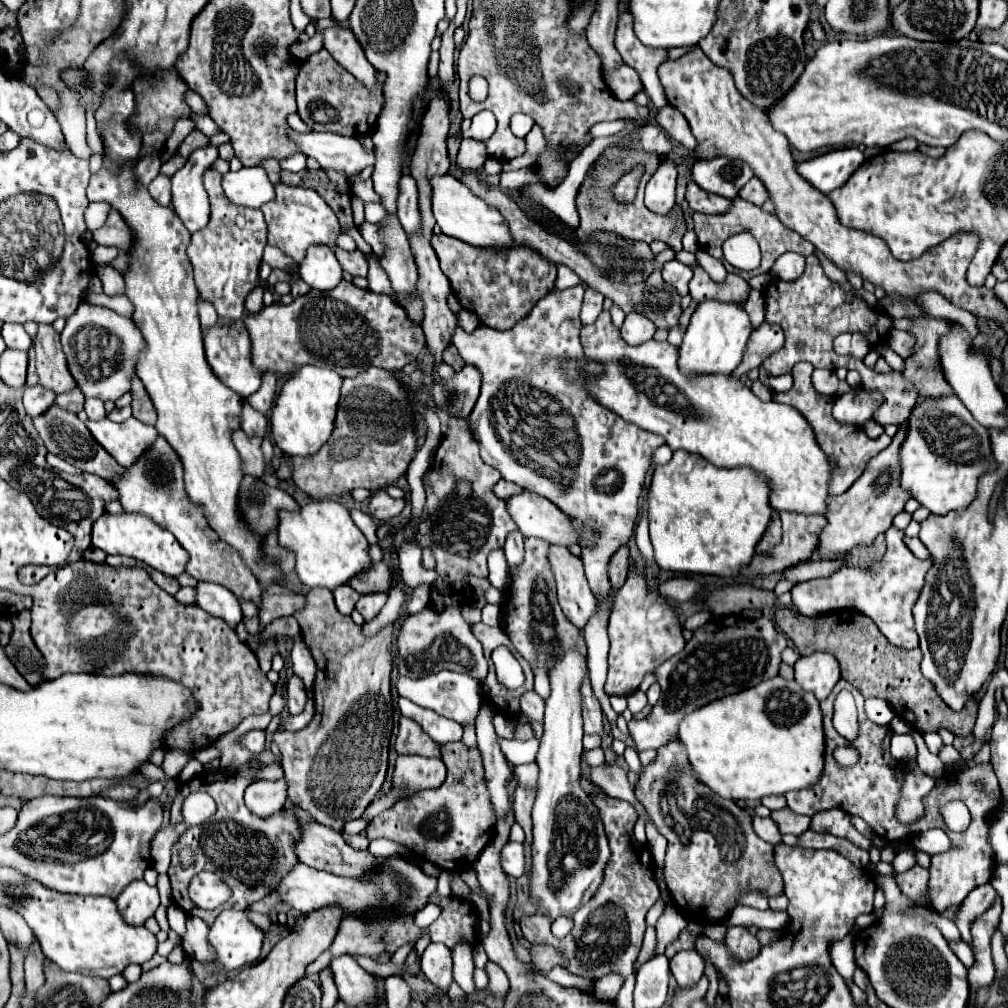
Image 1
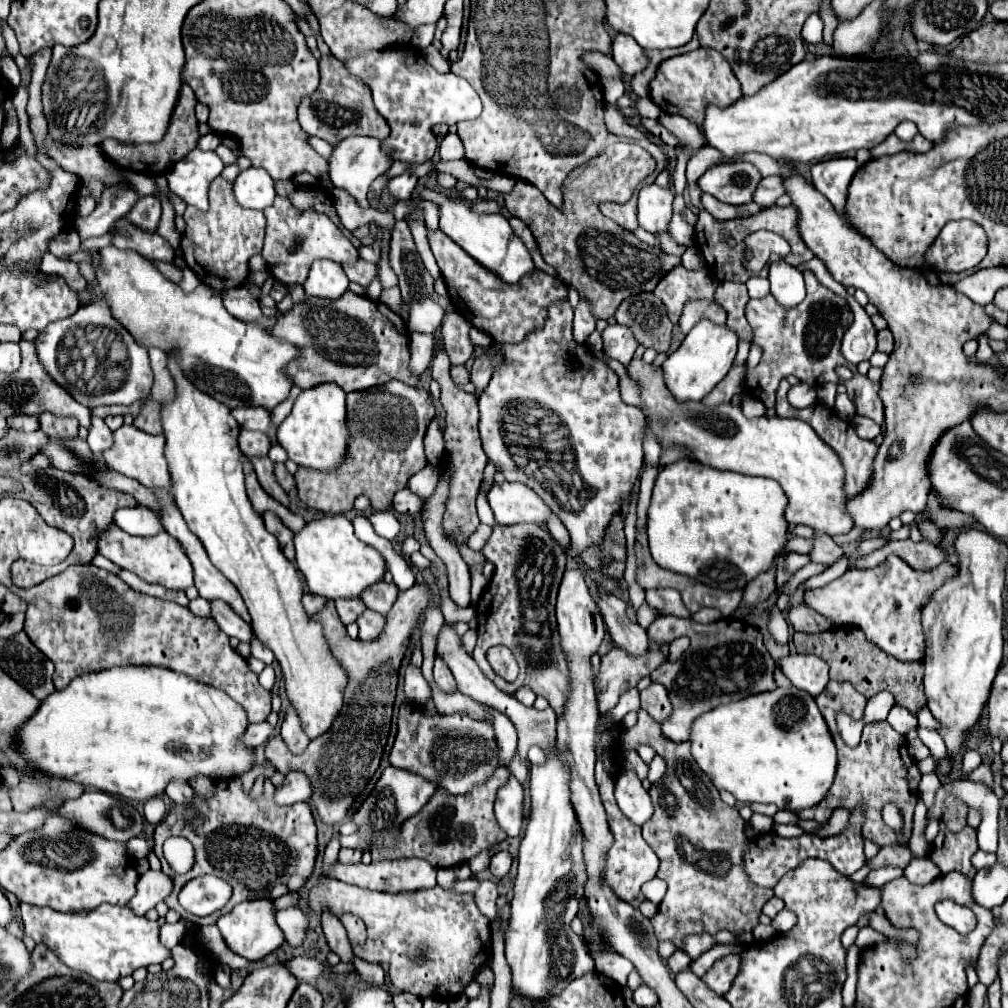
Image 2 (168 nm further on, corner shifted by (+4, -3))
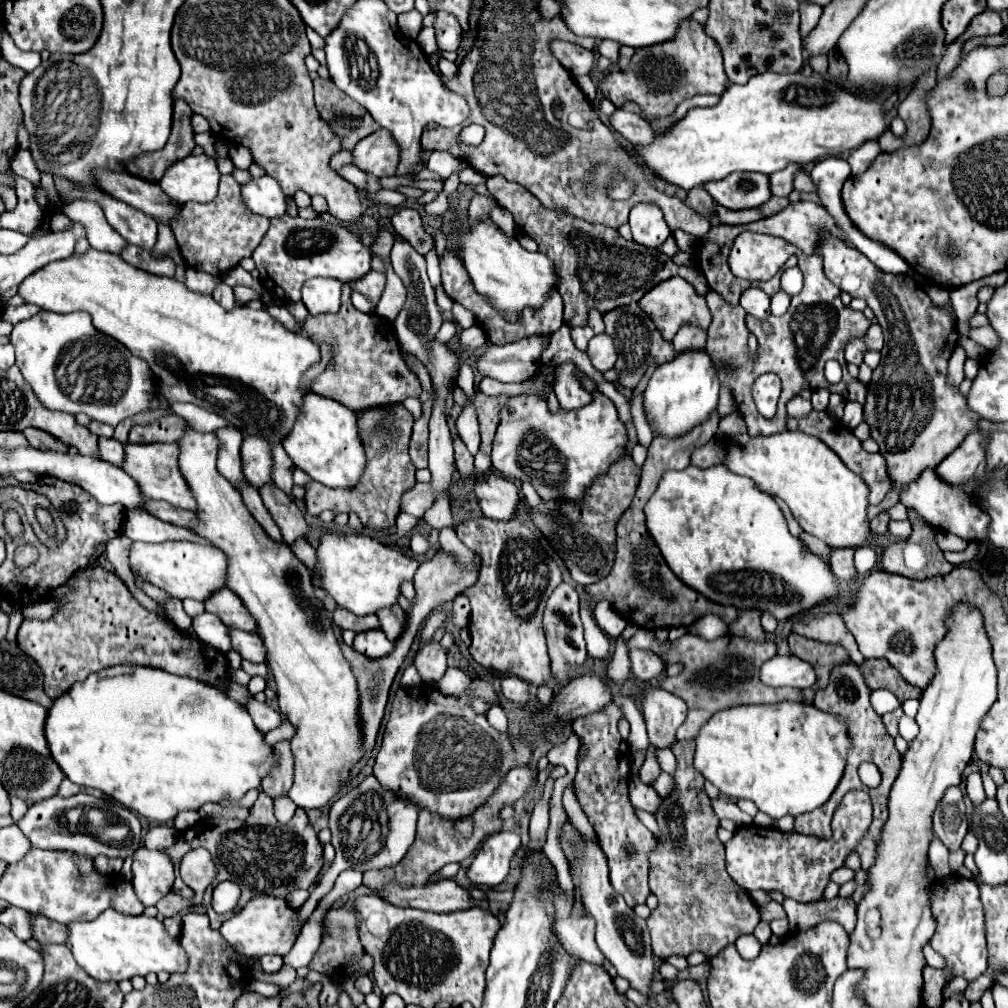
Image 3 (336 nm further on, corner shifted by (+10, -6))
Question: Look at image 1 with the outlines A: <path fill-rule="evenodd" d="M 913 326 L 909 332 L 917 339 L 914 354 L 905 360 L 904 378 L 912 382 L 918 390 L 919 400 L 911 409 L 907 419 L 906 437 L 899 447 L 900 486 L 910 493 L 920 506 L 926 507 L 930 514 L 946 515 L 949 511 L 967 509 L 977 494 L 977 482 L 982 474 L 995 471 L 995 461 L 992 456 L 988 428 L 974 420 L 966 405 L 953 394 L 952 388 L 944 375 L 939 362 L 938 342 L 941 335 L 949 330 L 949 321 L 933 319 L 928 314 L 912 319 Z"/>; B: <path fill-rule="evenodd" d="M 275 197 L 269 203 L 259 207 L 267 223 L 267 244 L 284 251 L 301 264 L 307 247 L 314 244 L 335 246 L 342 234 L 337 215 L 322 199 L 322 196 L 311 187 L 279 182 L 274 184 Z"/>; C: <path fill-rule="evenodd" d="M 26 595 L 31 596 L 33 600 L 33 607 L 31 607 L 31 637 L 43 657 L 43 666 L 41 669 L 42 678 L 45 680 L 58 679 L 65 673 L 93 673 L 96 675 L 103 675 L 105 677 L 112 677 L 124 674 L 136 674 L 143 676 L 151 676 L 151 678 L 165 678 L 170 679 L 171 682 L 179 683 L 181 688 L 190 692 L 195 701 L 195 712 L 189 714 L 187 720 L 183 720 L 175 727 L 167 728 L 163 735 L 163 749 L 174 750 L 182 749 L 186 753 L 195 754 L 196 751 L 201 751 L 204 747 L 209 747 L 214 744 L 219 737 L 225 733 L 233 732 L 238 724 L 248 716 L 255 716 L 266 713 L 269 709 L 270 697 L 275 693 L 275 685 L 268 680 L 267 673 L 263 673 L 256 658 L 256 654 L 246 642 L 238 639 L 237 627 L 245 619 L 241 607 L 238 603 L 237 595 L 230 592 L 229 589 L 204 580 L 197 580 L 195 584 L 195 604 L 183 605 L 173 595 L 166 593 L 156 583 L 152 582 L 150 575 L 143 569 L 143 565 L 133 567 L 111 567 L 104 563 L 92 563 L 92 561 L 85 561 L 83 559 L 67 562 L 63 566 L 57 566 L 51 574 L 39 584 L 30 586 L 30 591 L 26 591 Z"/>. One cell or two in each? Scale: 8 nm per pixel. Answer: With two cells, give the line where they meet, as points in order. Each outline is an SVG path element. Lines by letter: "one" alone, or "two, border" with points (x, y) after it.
A: two, border (952, 394), (922, 396), (919, 398)
B: one
C: two, border (195, 604), (210, 614), (219, 616), (234, 628)

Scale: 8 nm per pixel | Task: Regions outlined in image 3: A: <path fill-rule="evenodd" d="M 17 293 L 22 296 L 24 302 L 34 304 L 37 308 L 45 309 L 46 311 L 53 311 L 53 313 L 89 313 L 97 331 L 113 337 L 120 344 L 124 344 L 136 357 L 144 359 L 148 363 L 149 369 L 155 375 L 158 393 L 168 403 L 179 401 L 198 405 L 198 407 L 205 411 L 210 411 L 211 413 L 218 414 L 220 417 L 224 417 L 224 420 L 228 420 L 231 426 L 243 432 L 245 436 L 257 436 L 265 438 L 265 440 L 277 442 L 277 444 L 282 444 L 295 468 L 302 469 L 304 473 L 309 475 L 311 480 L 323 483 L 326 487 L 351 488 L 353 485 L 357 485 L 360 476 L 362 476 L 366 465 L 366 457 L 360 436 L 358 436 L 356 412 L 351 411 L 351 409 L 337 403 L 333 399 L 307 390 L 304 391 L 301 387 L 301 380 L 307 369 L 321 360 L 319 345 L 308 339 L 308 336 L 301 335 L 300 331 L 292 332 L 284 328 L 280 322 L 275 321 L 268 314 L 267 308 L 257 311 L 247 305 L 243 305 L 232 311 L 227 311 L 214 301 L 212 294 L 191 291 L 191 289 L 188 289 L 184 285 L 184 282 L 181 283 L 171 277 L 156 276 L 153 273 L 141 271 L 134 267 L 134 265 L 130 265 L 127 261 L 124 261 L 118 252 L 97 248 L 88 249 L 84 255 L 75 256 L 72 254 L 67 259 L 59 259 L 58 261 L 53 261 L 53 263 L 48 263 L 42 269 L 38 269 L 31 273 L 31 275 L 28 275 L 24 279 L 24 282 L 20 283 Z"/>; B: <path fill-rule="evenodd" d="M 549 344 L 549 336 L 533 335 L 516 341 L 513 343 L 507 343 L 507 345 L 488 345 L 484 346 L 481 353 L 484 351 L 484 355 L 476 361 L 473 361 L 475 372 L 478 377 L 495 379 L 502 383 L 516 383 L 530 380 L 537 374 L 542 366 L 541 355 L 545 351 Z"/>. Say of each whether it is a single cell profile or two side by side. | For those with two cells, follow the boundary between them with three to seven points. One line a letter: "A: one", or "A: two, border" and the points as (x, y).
A: two, border (304, 391), (294, 423), (281, 443)
B: one

